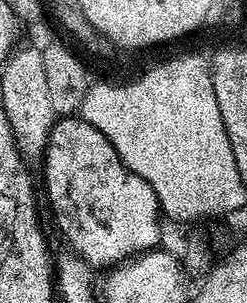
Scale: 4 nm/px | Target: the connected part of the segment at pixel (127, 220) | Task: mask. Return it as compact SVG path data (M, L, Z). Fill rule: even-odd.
M81 117L59 118L48 137L45 167L46 195L50 198L54 219L67 239L65 242L92 268L109 269L159 246L158 238L162 235L162 227L158 224L160 208L156 193L152 193L152 185L126 168L116 149L112 149L112 141L108 141L96 125L88 125L88 121Z

